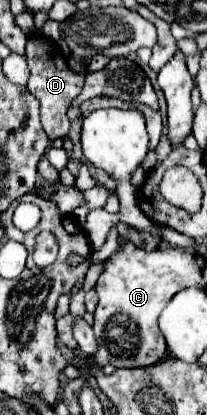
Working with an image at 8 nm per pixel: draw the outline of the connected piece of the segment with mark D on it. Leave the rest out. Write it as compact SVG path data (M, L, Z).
M30 34L28 44L26 44L26 58L28 58L28 68L30 68L30 78L26 88L38 98L40 102L40 122L44 132L48 134L50 140L64 138L70 128L70 120L66 116L66 110L70 108L70 102L82 92L84 86L84 72L74 72L68 66L68 58L62 54L60 46L46 38L44 34Z

